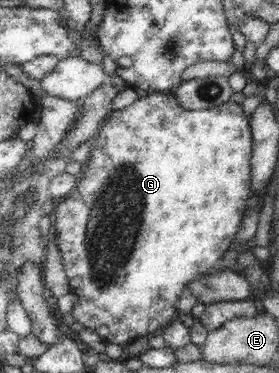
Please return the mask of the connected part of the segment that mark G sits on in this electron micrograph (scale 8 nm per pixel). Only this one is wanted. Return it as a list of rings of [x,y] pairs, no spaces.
[[[172,92],[143,93],[129,106],[112,111],[107,116],[105,126],[101,127],[95,140],[92,141],[90,157],[87,166],[83,168],[78,186],[59,203],[55,210],[55,222],[51,233],[56,233],[56,247],[61,254],[62,263],[68,278],[71,293],[75,295],[72,316],[102,338],[105,343],[125,346],[139,338],[152,336],[155,330],[169,324],[177,316],[179,310],[175,307],[177,298],[185,294],[184,285],[193,277],[213,269],[242,225],[243,217],[251,199],[251,157],[252,128],[245,116],[242,105],[233,101],[215,105],[213,108],[193,109],[183,108]]]

